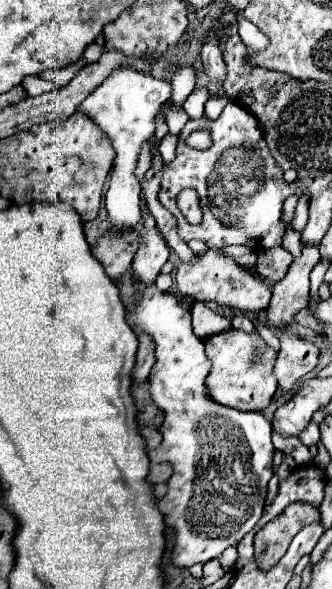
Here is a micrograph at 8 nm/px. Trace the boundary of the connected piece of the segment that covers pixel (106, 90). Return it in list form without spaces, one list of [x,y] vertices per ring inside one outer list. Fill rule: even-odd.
[[[118,66],[112,74],[96,86],[90,96],[78,106],[110,140],[116,156],[110,170],[110,188],[106,192],[106,210],[112,220],[112,228],[130,230],[140,222],[140,182],[134,176],[138,154],[142,144],[154,136],[156,114],[160,106],[170,100],[172,88],[164,80],[156,80],[146,72],[140,72],[132,66]]]

